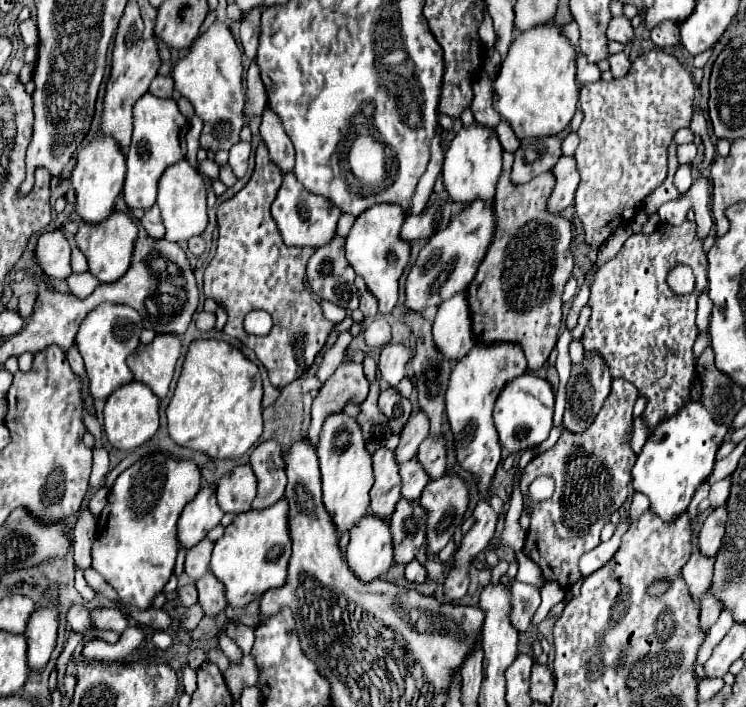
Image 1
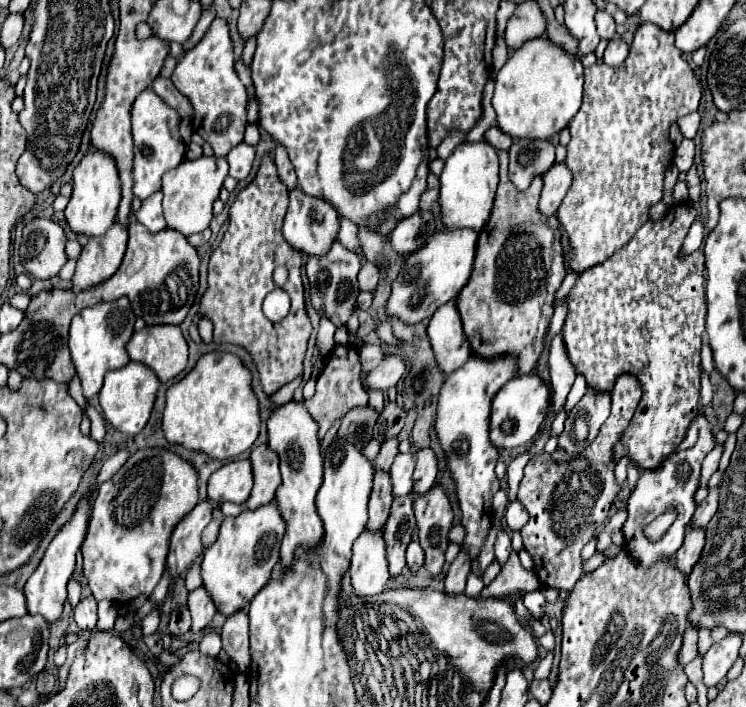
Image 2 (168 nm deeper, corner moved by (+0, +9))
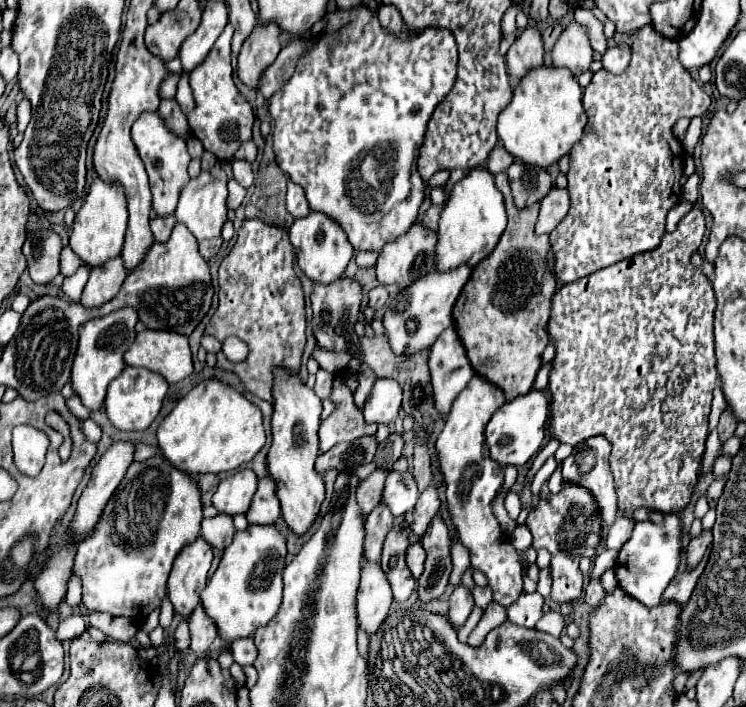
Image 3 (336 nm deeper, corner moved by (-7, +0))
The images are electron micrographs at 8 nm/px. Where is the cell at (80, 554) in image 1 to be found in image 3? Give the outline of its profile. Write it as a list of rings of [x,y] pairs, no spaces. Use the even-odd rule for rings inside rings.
[[[90,613],[88,615],[88,621],[92,627],[100,629],[106,633],[106,637],[110,641],[120,641],[120,643],[128,643],[134,633],[136,633],[136,623],[132,623],[130,619],[126,617],[114,617],[110,613]]]

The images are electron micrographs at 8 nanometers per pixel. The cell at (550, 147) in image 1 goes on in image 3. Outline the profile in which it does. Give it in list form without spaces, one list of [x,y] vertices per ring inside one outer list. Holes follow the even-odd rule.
[[[514,161],[508,169],[508,179],[514,195],[516,207],[528,207],[536,201],[542,201],[552,187],[552,177],[546,169],[534,167],[530,163]]]

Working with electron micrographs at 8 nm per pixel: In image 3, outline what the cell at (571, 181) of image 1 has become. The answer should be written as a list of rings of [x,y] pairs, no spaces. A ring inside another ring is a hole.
[[[552,187],[552,191],[542,199],[540,217],[536,223],[536,235],[550,233],[568,213],[570,209],[570,195],[562,187]]]

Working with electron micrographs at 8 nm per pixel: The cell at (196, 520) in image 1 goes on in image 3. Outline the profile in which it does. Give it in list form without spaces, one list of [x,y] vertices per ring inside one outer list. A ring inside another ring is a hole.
[[[198,537],[194,543],[188,543],[178,553],[168,579],[168,599],[176,613],[186,617],[200,603],[200,593],[206,587],[210,563],[212,547],[202,537]]]

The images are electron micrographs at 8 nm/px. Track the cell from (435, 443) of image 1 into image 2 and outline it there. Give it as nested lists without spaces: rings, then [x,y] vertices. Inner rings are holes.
[[[425,448],[425,450],[419,450],[415,456],[417,456],[417,464],[415,464],[415,472],[413,472],[411,498],[427,494],[433,488],[435,478],[437,478],[437,458],[435,458],[435,454],[429,448]]]

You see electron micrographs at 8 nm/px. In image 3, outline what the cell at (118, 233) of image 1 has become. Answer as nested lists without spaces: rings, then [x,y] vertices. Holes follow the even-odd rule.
[[[120,255],[108,259],[98,267],[92,267],[80,303],[84,307],[100,307],[102,303],[110,301],[114,295],[118,295],[122,283],[126,281],[126,275],[130,275],[130,269],[126,269]]]

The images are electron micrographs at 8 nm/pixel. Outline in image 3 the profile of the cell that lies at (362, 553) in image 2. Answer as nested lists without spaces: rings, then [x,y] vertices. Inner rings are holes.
[[[378,563],[362,565],[362,579],[358,587],[358,625],[368,633],[376,633],[380,623],[388,617],[392,603],[390,583],[386,583],[386,573]]]

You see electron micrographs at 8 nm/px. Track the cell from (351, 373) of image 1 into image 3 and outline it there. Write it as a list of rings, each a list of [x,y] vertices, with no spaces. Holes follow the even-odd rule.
[[[340,371],[332,383],[330,401],[336,409],[320,427],[320,451],[328,451],[336,443],[354,441],[364,435],[374,435],[378,425],[366,423],[362,409],[354,403],[354,393],[346,383],[346,371]]]

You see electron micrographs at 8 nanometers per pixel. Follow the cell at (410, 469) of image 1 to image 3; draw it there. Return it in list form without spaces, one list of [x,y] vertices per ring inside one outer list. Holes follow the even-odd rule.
[[[390,469],[382,497],[394,517],[406,515],[418,499],[418,487],[416,487],[416,479],[412,471],[400,473],[400,471]]]

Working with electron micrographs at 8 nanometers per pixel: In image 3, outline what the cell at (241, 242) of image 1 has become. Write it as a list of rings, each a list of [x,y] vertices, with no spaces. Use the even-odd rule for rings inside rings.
[[[246,219],[238,231],[236,243],[218,269],[218,309],[206,325],[206,333],[218,341],[238,337],[248,345],[248,357],[240,363],[226,359],[218,351],[218,367],[234,371],[246,389],[264,399],[272,399],[274,369],[298,373],[306,347],[304,291],[294,273],[294,247],[288,241],[286,227],[262,223],[262,219]]]

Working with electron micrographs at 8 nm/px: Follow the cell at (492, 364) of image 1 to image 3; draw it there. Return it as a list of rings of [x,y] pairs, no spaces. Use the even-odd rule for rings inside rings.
[[[474,375],[452,403],[450,413],[444,419],[444,429],[436,439],[436,451],[448,487],[446,499],[452,523],[458,529],[462,545],[470,551],[470,565],[486,575],[488,585],[494,591],[494,601],[502,607],[510,607],[522,593],[522,565],[492,509],[494,499],[502,489],[504,469],[490,459],[484,437],[486,423],[504,405],[504,401],[504,393],[494,383]]]

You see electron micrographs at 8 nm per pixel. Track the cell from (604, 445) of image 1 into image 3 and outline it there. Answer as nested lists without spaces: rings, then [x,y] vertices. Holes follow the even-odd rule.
[[[564,483],[562,491],[556,495],[546,495],[540,497],[536,507],[530,511],[528,519],[526,519],[528,529],[532,531],[532,547],[534,549],[548,549],[552,559],[550,559],[550,573],[552,573],[552,599],[562,603],[562,601],[576,601],[582,593],[582,585],[584,585],[584,575],[578,569],[578,563],[582,557],[594,557],[598,551],[598,545],[602,541],[602,519],[598,517],[598,503],[594,499],[594,495],[590,495],[590,491],[586,491],[586,487],[574,487],[574,483]]]

